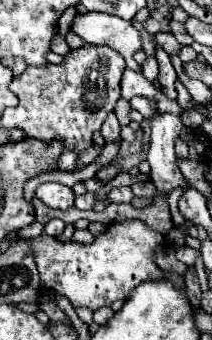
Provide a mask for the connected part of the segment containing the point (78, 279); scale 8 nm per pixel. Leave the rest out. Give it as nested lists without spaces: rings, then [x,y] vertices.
[[[127,219],[121,223],[113,223],[101,235],[97,235],[91,245],[75,241],[63,243],[57,237],[49,237],[45,233],[27,241],[33,249],[33,257],[39,269],[41,291],[63,295],[71,301],[73,307],[89,307],[97,311],[117,299],[125,301],[139,283],[165,277],[165,273],[153,261],[155,247],[159,245],[159,241],[165,241],[165,237],[149,229],[141,221]]]

